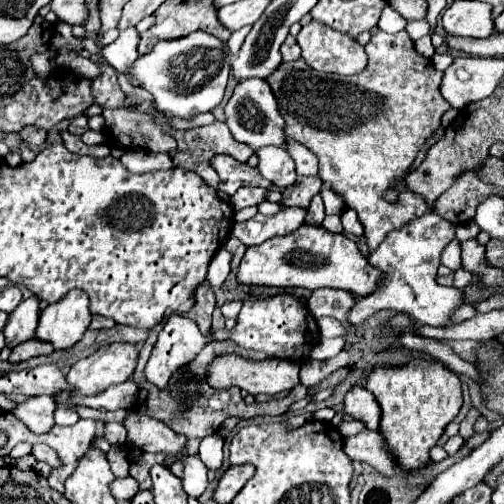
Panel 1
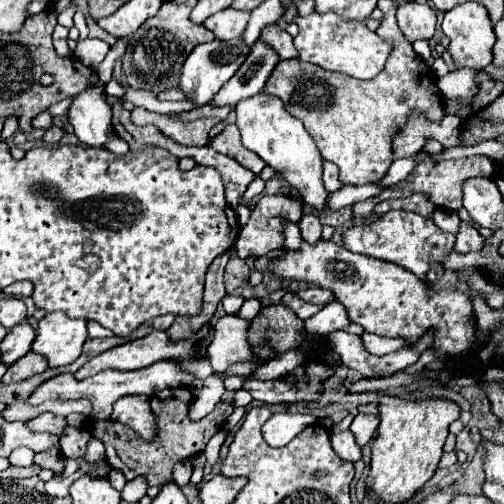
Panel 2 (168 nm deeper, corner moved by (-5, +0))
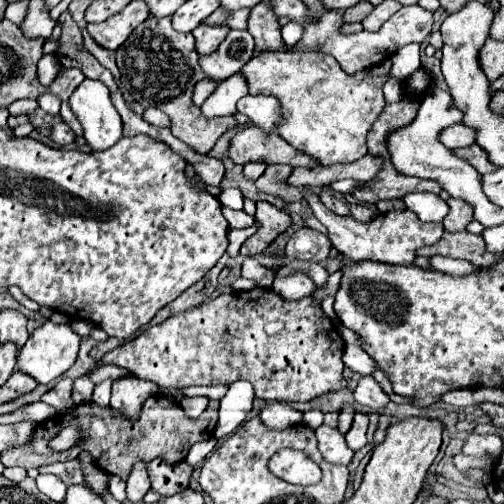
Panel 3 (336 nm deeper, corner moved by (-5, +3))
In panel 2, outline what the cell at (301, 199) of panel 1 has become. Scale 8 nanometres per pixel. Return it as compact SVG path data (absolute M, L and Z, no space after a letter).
M265 195L261 199L257 199L255 203L255 209L251 211L251 217L247 221L247 225L241 227L239 231L239 239L235 243L235 249L237 249L237 255L241 259L247 259L247 257L263 257L275 249L281 249L283 247L283 241L285 241L285 233L283 233L283 223L289 221L289 223L297 223L301 219L301 201L289 197L289 195Z

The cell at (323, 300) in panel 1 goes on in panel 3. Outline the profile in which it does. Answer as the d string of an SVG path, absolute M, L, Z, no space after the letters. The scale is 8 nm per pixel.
M293 274L289 278L275 278L273 292L277 292L285 300L301 300L303 296L311 296L317 290L315 282L305 274Z

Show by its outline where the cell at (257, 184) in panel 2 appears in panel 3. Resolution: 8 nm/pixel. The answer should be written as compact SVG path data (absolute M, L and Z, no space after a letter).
M259 162L245 164L245 166L243 166L243 176L245 176L247 180L253 180L253 182L255 182L255 180L265 172L265 168L267 168L267 166L265 166L265 164L259 164Z

